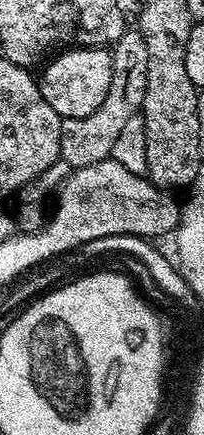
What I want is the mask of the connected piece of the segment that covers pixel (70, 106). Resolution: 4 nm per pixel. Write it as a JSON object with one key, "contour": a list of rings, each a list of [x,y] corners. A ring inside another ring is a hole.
{"contour":[[[67,48],[56,53],[51,60],[43,70],[43,78],[41,74],[38,79],[38,84],[45,100],[49,100],[53,112],[57,112],[60,118],[80,118],[97,112],[97,108],[101,108],[105,100],[105,92],[109,92],[113,68],[110,49]]]}

